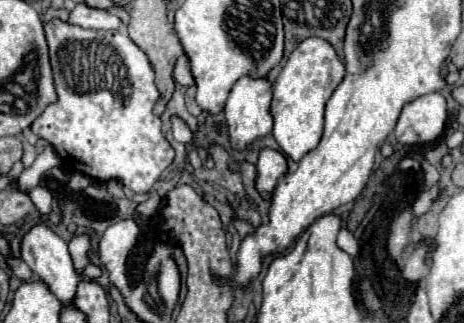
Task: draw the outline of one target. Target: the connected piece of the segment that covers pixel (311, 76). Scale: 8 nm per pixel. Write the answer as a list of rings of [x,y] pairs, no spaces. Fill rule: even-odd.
[[[305,38],[289,56],[281,74],[273,84],[273,136],[281,150],[299,162],[309,150],[313,150],[323,134],[323,110],[333,90],[345,76],[345,64],[339,60],[333,44],[323,38]]]

